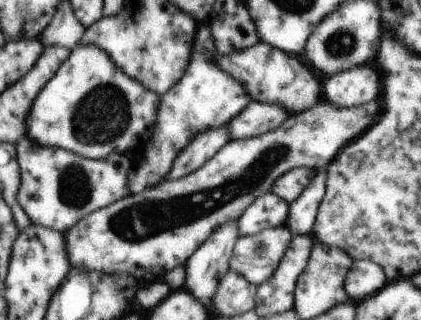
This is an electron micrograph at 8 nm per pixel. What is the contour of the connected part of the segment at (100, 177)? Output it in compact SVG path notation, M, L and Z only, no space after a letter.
M21 138L16 146L20 165L17 201L31 223L46 228L69 229L89 213L131 195L127 173L133 159L112 153L103 159L89 159L74 151L55 146L40 146Z

